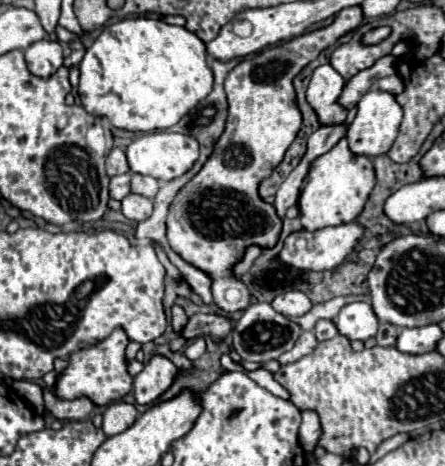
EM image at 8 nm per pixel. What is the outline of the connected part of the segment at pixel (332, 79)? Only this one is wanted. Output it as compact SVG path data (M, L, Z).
M318 66L312 74L306 98L316 110L322 124L340 124L346 118L346 110L336 102L344 86L344 78L330 66Z

